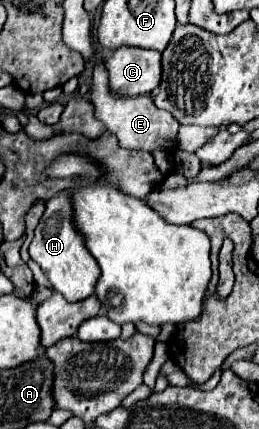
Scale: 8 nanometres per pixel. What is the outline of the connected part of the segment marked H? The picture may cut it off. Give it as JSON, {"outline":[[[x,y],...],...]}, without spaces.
{"outline":[[[62,191],[56,197],[52,197],[52,201],[46,201],[46,211],[30,243],[30,257],[40,265],[44,275],[50,279],[54,291],[64,295],[66,301],[76,303],[94,293],[96,281],[100,277],[100,267],[96,265],[96,259],[88,253],[82,237],[74,233],[70,217],[72,217],[72,205],[68,191]]]}

